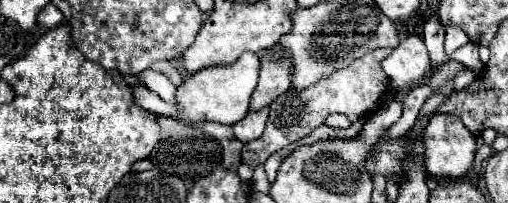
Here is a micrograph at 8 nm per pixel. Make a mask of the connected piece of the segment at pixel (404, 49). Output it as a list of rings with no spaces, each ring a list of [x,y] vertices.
[[[419,34],[407,36],[385,60],[383,70],[389,76],[391,86],[395,86],[393,96],[401,102],[409,92],[401,92],[401,86],[415,86],[421,82],[421,78],[433,68],[429,60],[427,46]]]

